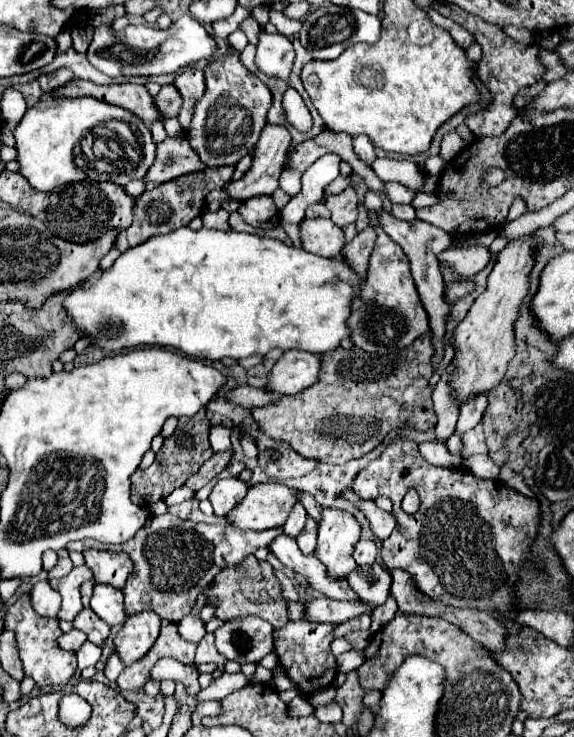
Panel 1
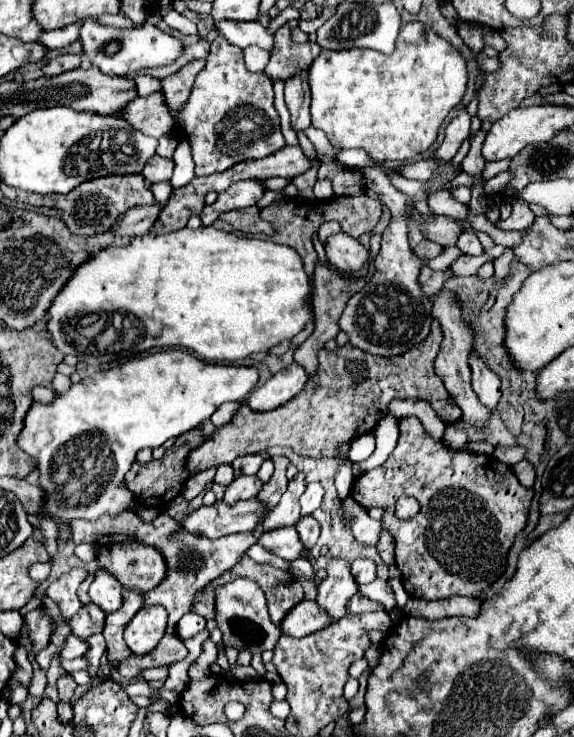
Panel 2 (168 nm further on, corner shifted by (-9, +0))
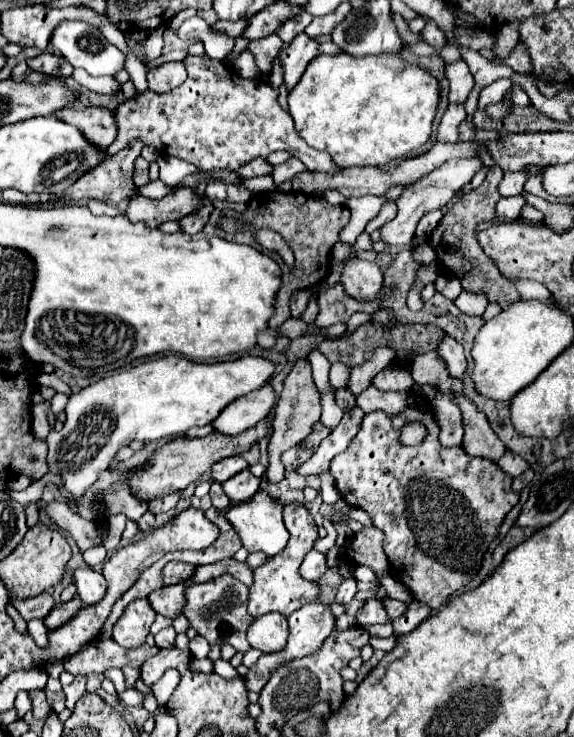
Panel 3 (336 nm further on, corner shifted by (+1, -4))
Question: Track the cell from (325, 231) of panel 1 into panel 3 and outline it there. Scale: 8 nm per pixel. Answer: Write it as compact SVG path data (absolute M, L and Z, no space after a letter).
M354 258L344 266L340 282L352 298L360 302L370 302L380 294L384 276L378 264Z

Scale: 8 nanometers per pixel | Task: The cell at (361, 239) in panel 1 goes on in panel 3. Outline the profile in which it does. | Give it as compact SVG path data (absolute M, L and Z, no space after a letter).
M296 360L290 376L286 378L284 382L284 390L282 390L282 396L276 404L276 416L274 416L274 422L272 422L272 438L270 438L270 444L268 444L268 454L270 454L270 464L264 472L264 478L270 482L270 484L278 484L284 480L284 466L282 466L282 452L296 446L302 438L306 438L312 430L312 426L320 420L320 396L318 396L318 390L316 390L316 384L312 380L312 370L310 370L310 364L306 360Z

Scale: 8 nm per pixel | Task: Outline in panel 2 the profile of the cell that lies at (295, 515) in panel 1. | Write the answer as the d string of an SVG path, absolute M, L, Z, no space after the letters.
M316 482L308 484L304 494L300 496L300 516L310 516L320 506L322 496L324 496L322 486L318 486Z

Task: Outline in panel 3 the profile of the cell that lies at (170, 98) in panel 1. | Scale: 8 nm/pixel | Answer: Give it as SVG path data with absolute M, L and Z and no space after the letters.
M68 106L60 108L60 112L54 112L54 116L66 124L76 126L82 136L100 152L106 150L106 146L112 144L116 138L116 116L106 108L80 108L80 106Z

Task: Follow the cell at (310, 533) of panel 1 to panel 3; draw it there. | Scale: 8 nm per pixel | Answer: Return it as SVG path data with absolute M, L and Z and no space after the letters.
M296 502L284 506L282 516L284 516L284 524L290 532L290 540L288 540L286 548L278 556L272 558L272 562L276 562L274 568L256 568L254 570L254 584L250 586L250 596L248 596L248 614L254 618L268 614L268 612L280 612L282 616L290 616L292 612L300 610L304 604L318 602L320 584L308 584L298 572L304 556L312 550L312 546L318 538L316 522L314 522L312 514L308 512L308 508L302 504L296 504Z

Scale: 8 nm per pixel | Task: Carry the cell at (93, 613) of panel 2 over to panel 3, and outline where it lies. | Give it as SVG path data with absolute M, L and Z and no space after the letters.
M74 596L72 600L68 602L60 602L56 608L52 608L52 612L44 618L44 624L46 628L58 628L60 624L66 624L78 610L82 608L82 600L78 596Z

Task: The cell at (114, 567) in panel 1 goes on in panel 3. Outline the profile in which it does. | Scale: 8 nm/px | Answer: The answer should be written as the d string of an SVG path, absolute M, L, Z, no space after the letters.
M168 562L164 566L164 584L178 584L178 582L186 582L194 576L196 566L192 564L184 564L184 562Z

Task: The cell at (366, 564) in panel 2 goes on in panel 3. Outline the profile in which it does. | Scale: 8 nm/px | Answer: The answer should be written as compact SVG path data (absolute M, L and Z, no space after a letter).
M344 580L342 586L338 588L338 594L336 594L336 602L338 604L350 604L352 598L356 594L356 580Z

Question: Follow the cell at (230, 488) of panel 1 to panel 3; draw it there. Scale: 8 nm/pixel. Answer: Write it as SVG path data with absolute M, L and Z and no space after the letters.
M244 468L236 476L228 478L222 488L230 500L250 500L260 488L260 478L256 478L248 468Z

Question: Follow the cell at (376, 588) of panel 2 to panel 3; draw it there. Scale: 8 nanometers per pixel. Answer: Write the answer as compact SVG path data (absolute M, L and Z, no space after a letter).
M384 600L384 606L386 606L388 616L392 616L392 618L398 618L408 610L408 606L404 602L400 602L400 600Z

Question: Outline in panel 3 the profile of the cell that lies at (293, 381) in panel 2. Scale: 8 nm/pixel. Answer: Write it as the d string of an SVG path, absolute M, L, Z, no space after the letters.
M272 386L260 388L260 392L250 392L248 396L242 396L240 400L228 404L228 408L220 412L212 426L222 436L236 436L264 420L272 406L274 406Z

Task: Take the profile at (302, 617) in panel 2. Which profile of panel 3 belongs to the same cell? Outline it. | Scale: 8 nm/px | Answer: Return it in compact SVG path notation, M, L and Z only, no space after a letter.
M264 614L260 618L254 618L254 622L250 624L250 628L246 632L246 638L252 648L262 650L264 654L278 652L280 648L284 648L286 638L288 638L286 626L288 626L288 622L284 620L284 616Z

